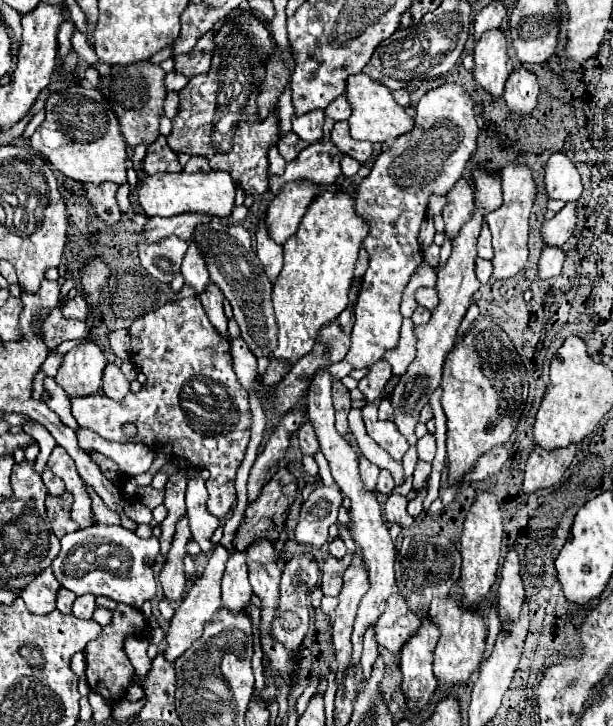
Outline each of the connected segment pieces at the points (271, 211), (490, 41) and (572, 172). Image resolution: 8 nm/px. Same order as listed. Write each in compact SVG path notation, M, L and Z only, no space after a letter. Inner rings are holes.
M298 183L286 185L286 189L282 189L282 193L278 197L274 197L266 209L264 223L268 229L268 237L274 243L284 245L286 239L298 229L312 197L322 193L324 189L336 189L336 187L338 185L332 185L332 187L298 185Z
M500 29L484 33L474 49L474 79L494 99L502 97L508 79L508 45Z
M554 153L546 163L544 185L548 199L562 199L566 203L576 201L582 193L580 173L568 157L562 157L558 153Z

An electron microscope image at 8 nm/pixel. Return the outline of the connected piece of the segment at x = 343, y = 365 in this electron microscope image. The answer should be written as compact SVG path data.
M338 361L338 363L332 363L332 365L328 367L328 373L330 373L330 379L332 379L332 381L338 381L338 379L346 377L350 371L352 371L352 369L350 369L350 365L348 365L346 361Z

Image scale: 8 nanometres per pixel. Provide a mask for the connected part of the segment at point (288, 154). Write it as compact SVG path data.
M290 131L290 133L284 133L282 137L280 137L280 141L278 141L278 151L280 151L280 155L286 159L286 161L292 161L304 147L308 147L310 143L308 141L302 141L298 135L294 135L294 131Z

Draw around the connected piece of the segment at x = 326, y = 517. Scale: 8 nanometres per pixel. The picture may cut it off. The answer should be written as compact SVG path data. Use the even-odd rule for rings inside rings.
M318 487L302 503L298 525L294 529L296 543L312 549L320 549L328 541L328 529L336 523L338 507L342 503L340 489Z

